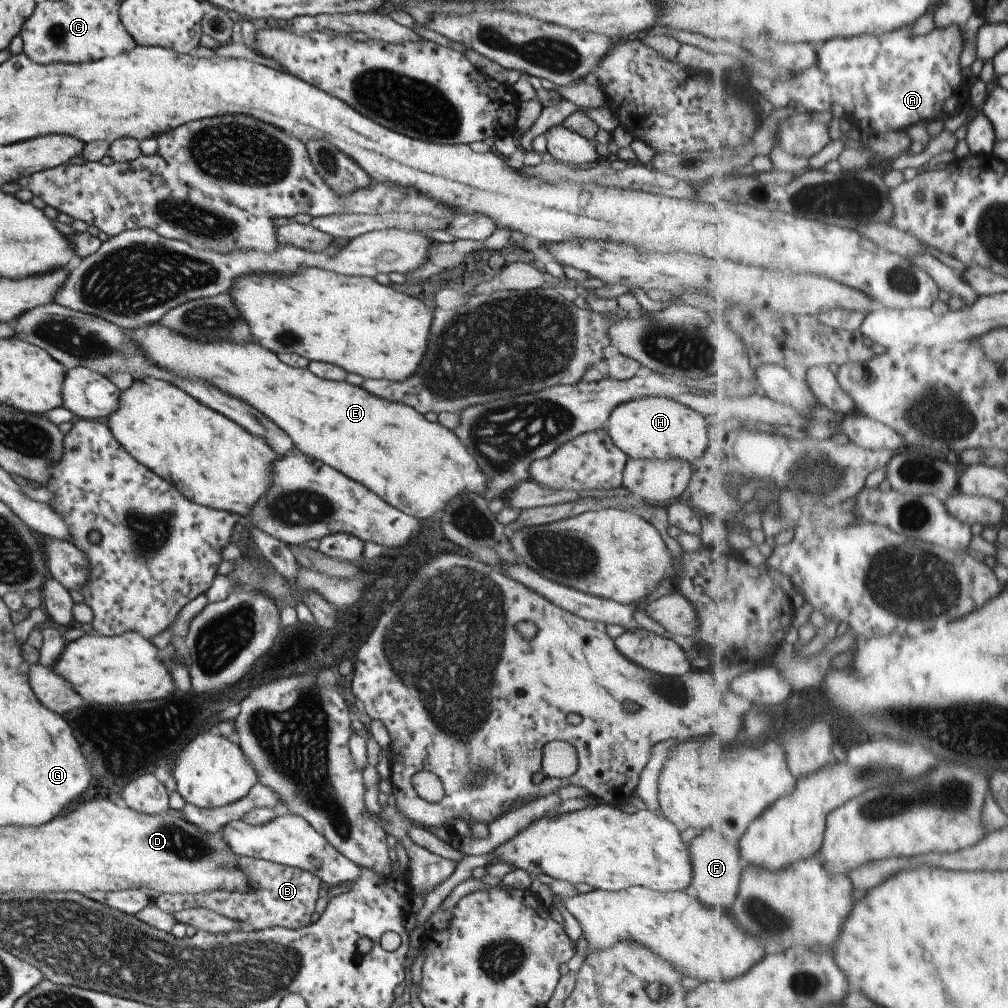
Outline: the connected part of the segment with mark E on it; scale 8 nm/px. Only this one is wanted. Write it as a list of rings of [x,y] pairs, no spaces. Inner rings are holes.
[[[159,322],[125,330],[125,334],[138,343],[148,360],[165,372],[179,378],[203,380],[247,404],[251,396],[251,406],[275,422],[302,455],[335,468],[351,480],[363,482],[381,500],[413,518],[429,518],[461,490],[483,492],[485,497],[487,479],[481,476],[461,442],[449,430],[427,422],[405,404],[381,400],[349,382],[321,380],[307,368],[289,368],[273,352],[263,350],[255,342],[195,342],[191,336],[185,338],[179,332],[169,332]]]

